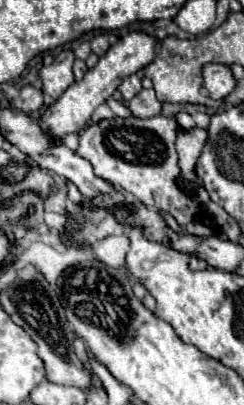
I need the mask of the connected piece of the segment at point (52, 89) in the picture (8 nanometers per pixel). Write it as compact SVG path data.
M62 50L50 66L40 70L44 94L48 94L50 98L56 100L60 94L66 92L66 88L74 82L74 74L72 74L74 60L76 60L76 56L72 50Z

